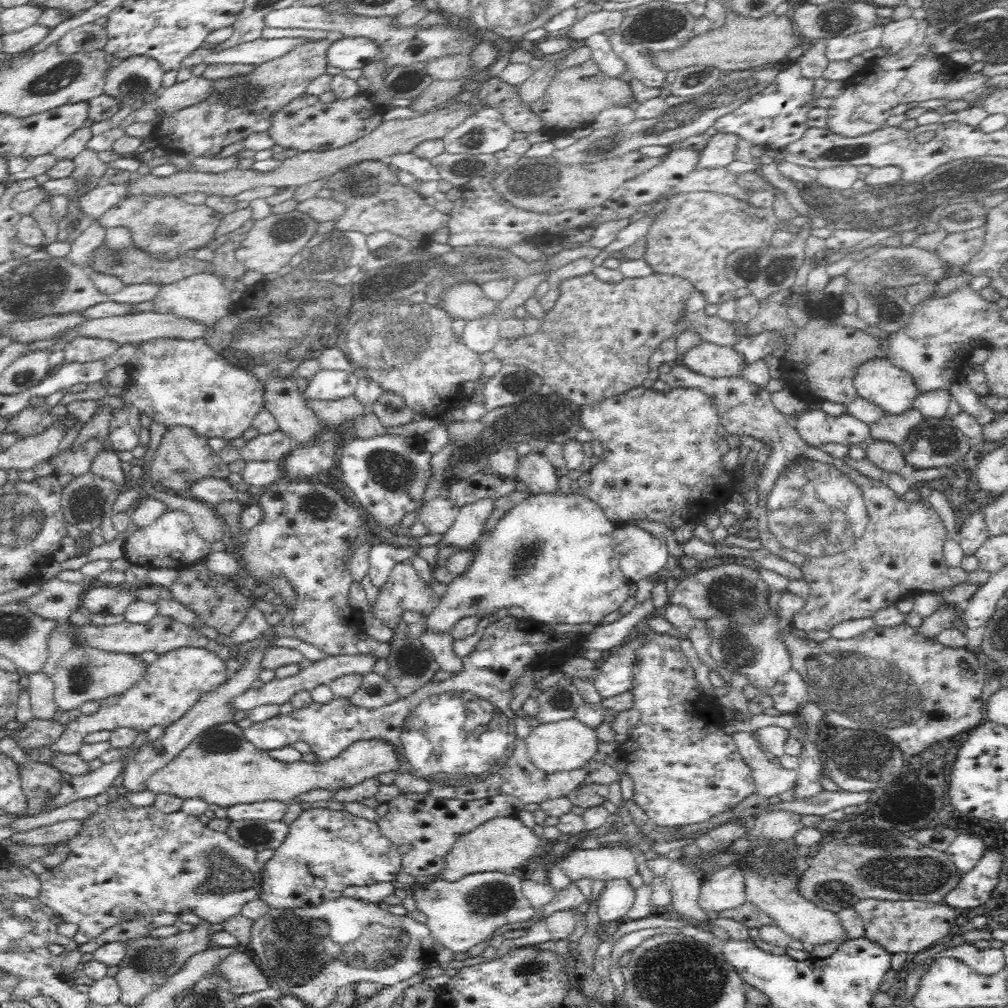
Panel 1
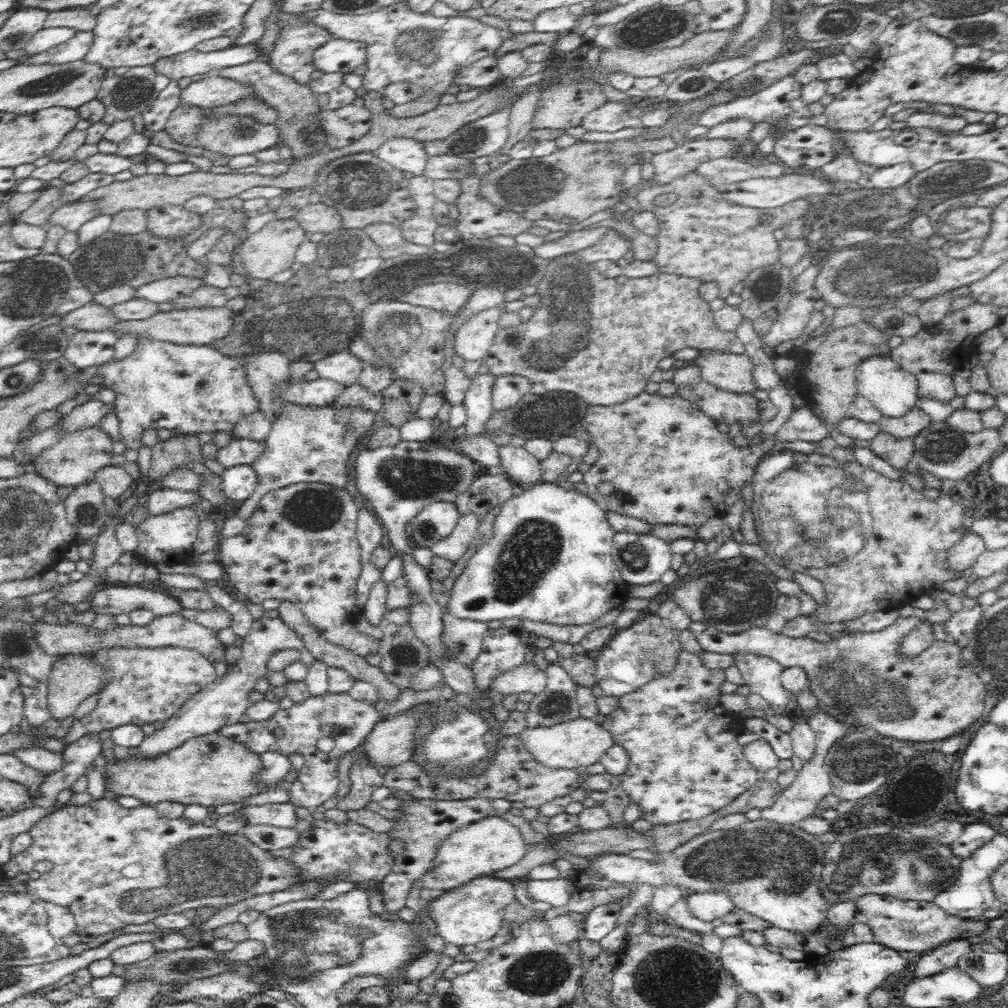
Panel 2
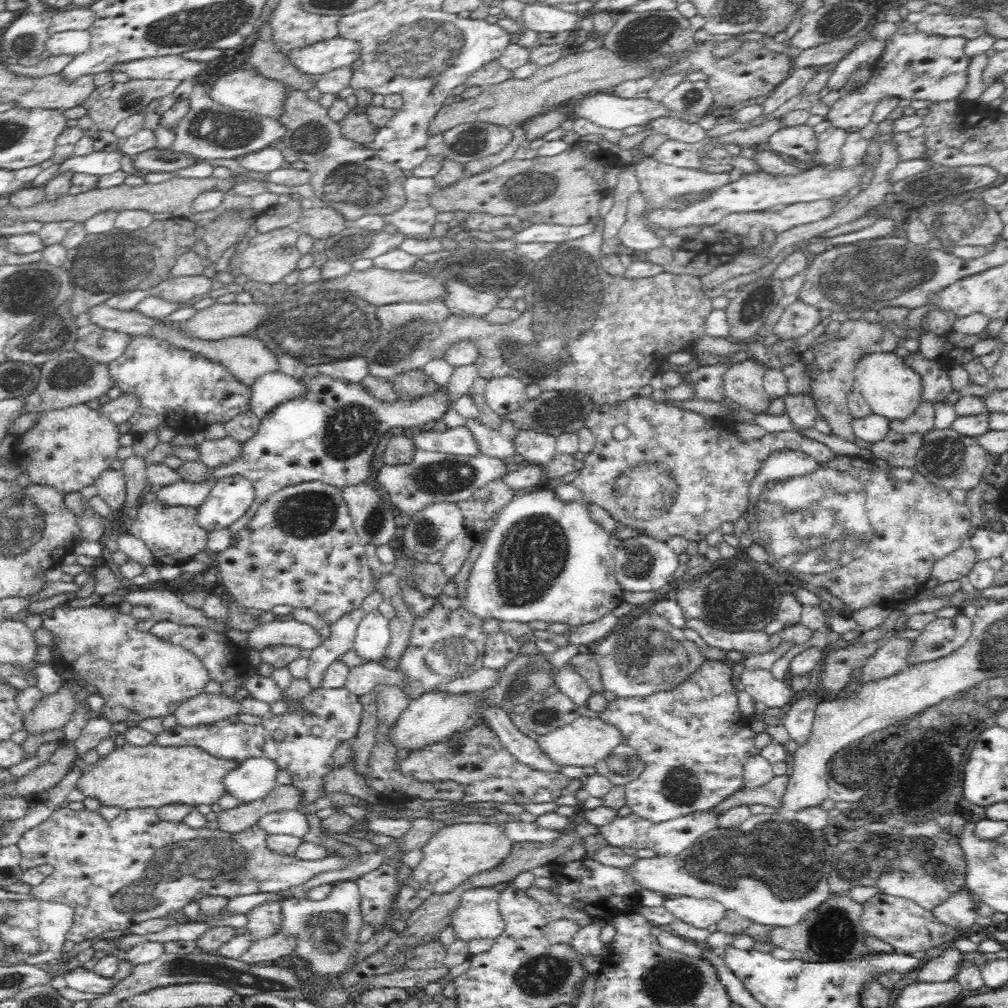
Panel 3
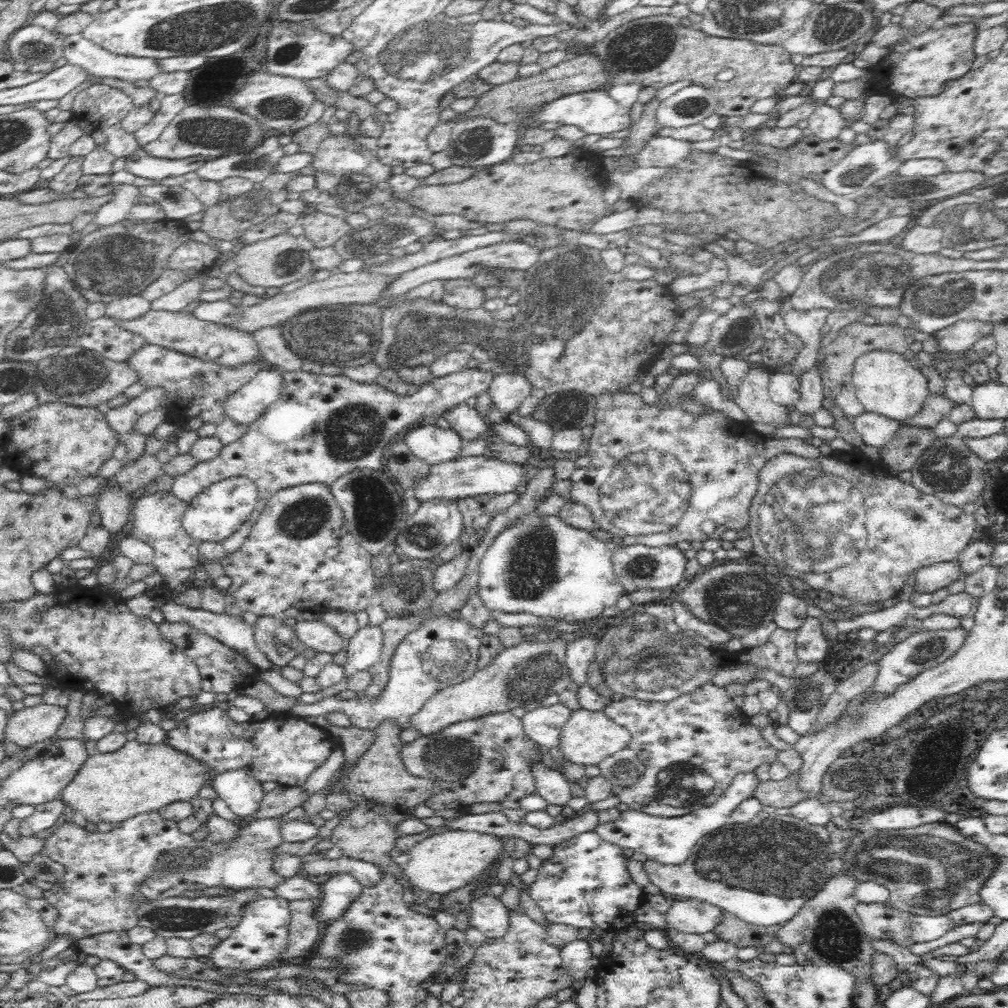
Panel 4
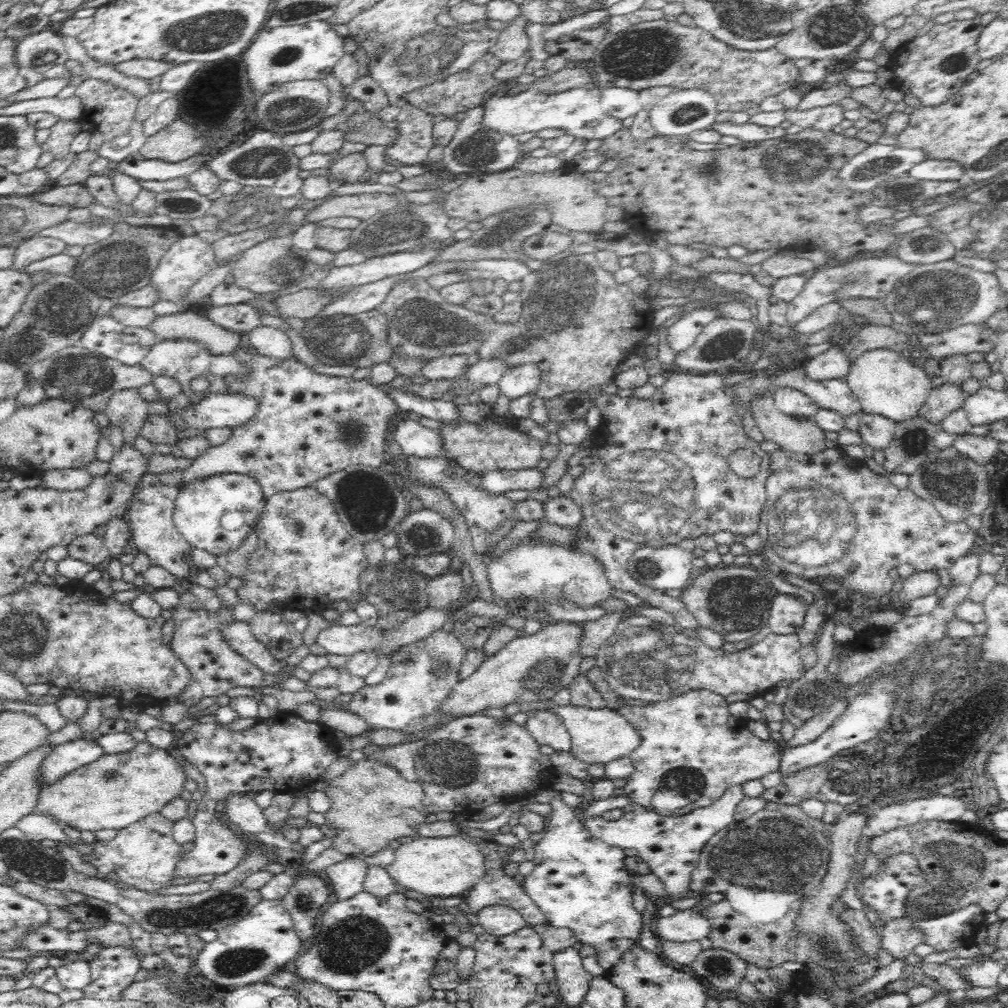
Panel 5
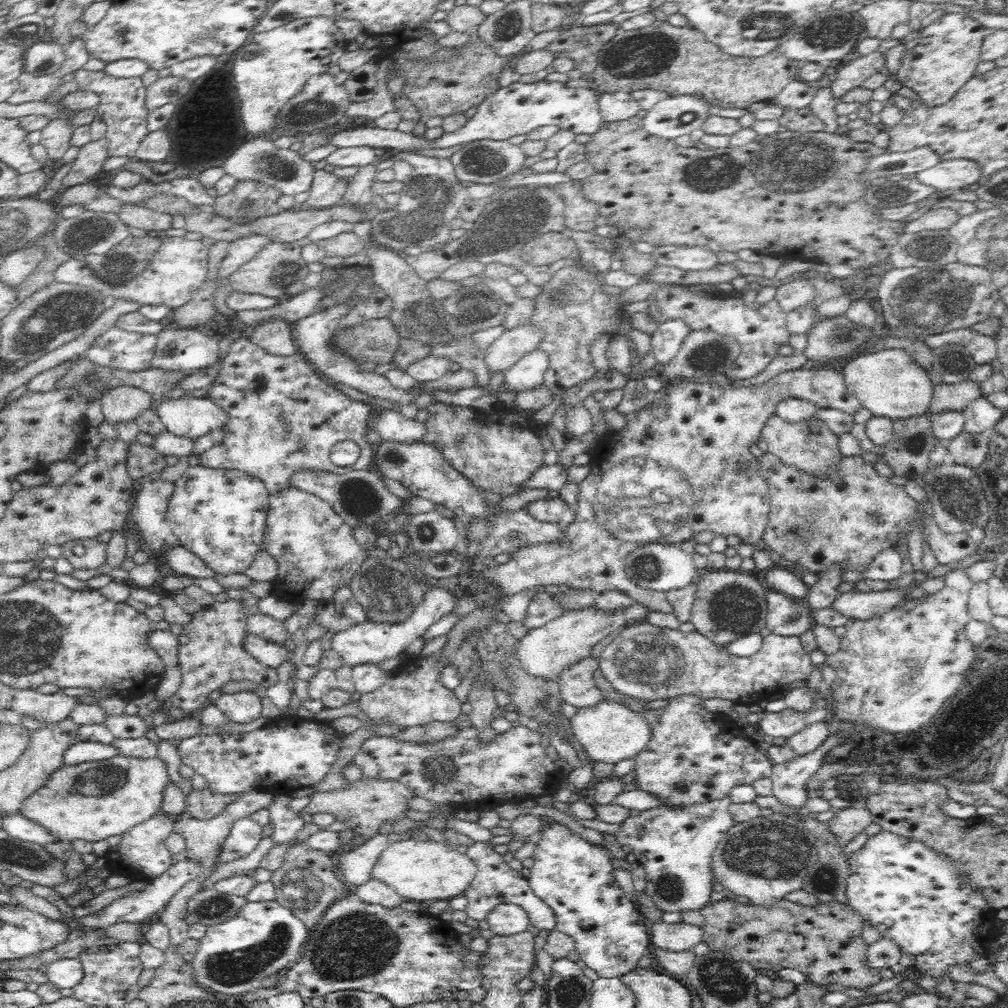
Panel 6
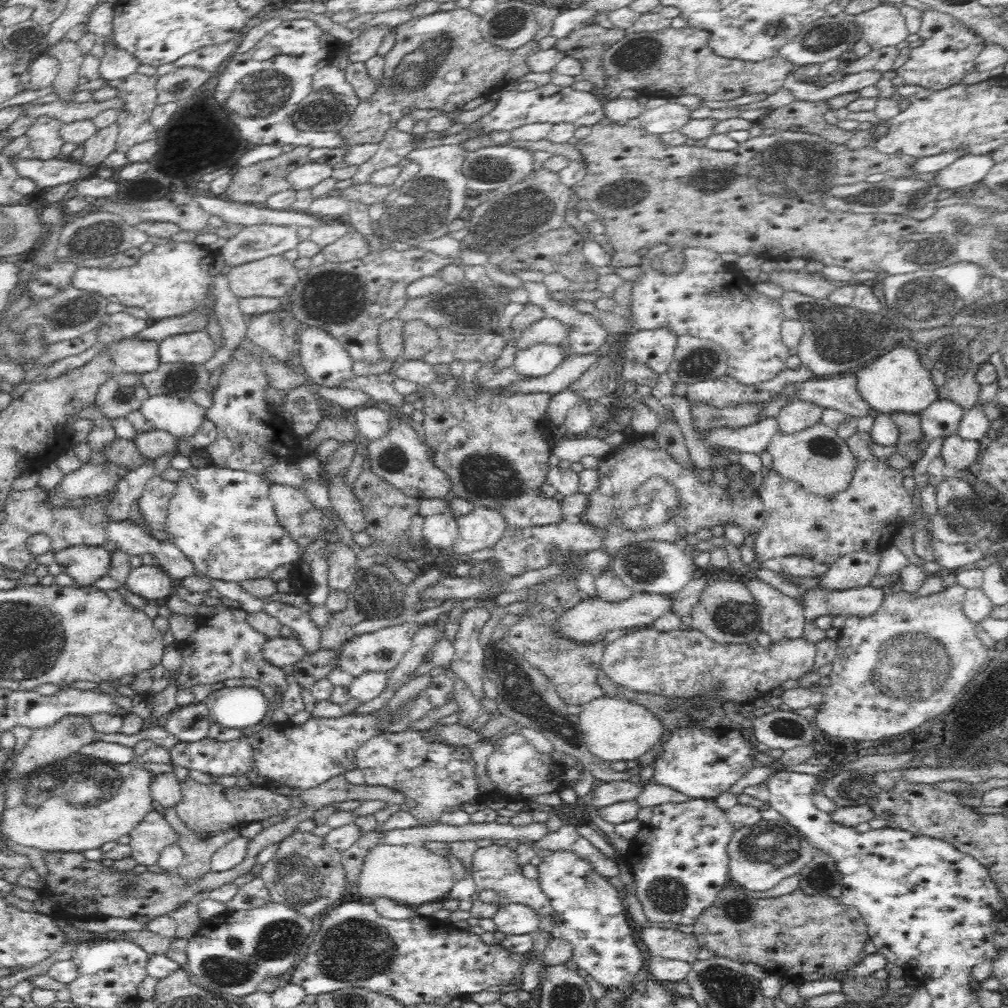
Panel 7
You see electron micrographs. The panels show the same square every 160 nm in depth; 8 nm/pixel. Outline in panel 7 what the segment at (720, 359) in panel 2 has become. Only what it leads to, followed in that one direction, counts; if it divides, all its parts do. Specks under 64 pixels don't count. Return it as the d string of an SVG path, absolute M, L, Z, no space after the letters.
M821 422L792 434L779 430L772 437L767 451L772 455L773 469L780 477L794 481L803 490L818 497L834 497L846 492L857 467L857 458L847 441Z

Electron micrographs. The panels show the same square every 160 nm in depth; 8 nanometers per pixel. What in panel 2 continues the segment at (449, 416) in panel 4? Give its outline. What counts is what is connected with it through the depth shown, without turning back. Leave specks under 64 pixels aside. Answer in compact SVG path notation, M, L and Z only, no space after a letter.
M508 444L496 446L500 457L499 470L503 471L512 481L524 487L540 482L541 462L535 459L522 446Z

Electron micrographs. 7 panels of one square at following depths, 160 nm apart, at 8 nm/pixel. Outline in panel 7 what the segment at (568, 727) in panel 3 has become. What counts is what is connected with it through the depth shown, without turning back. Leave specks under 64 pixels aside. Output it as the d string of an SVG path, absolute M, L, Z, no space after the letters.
M616 697L594 698L581 706L581 712L577 715L589 751L609 763L637 761L637 758L656 746L665 729L661 719L645 706Z

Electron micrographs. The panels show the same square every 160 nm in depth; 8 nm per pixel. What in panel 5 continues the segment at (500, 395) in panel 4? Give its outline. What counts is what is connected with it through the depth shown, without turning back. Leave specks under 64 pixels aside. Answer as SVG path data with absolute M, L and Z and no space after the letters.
M526 362L508 368L498 382L499 392L509 399L535 393L541 383L541 374L541 368L536 362Z

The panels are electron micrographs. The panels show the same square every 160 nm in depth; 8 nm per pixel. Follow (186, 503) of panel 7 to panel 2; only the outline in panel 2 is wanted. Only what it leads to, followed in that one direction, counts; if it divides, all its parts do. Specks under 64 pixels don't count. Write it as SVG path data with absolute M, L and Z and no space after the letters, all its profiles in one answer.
M250 465L233 466L221 475L223 498L232 505L244 503L254 493L256 473Z

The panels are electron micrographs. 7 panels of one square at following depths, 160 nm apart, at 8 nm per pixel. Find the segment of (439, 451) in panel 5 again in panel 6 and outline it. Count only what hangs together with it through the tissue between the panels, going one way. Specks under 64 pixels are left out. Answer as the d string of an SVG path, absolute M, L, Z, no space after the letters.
M385 409L374 425L374 430L383 441L418 442L424 436L424 425L415 419L405 418L399 410Z

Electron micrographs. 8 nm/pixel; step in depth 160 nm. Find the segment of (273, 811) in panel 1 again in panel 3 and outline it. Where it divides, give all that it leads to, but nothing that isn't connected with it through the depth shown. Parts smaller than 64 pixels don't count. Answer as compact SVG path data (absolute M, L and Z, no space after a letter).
M297 810L268 813L257 823L268 835L282 834L302 839L309 831L308 819Z

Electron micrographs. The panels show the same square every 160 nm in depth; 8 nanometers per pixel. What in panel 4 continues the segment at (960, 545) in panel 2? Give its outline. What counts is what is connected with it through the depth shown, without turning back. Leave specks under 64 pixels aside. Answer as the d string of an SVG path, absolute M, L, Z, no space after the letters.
M948 562L922 567L913 574L910 583L914 591L922 594L932 594L936 590L947 588L959 579L958 562Z

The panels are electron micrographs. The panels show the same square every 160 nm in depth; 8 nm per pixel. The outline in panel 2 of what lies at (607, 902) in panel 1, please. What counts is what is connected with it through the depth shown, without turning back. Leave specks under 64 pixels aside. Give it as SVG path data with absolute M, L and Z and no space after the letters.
M616 901L594 907L581 926L581 937L592 942L600 942L614 929L620 910L620 905Z

